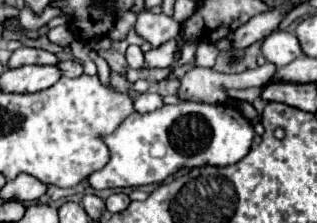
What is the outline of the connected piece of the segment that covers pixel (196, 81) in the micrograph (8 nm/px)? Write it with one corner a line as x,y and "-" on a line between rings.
271,62
241,74
219,74
219,72
213,72
211,68
191,68
181,78
177,96
181,100
191,100
191,102
223,104
227,100
225,88
263,86
267,80
275,76
275,72
277,68

